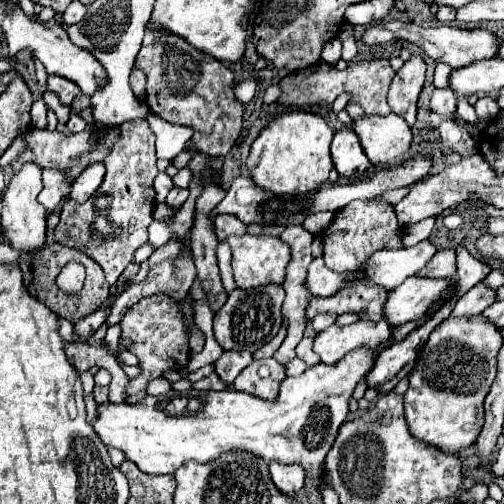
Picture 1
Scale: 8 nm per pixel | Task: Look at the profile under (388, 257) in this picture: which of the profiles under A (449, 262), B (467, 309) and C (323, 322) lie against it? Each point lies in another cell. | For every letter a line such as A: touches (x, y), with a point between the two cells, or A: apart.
A: touches (426, 263)
B: apart
C: apart

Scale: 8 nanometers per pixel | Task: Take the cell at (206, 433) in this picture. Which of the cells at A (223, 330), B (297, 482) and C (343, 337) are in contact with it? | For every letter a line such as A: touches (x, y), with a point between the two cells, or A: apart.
A: apart
B: touches (289, 464)
C: touches (348, 353)

